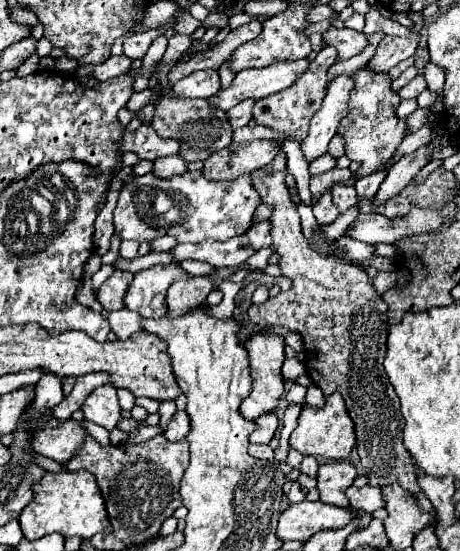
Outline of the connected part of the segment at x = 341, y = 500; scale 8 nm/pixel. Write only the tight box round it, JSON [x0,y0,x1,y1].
[317,461,357,507]

